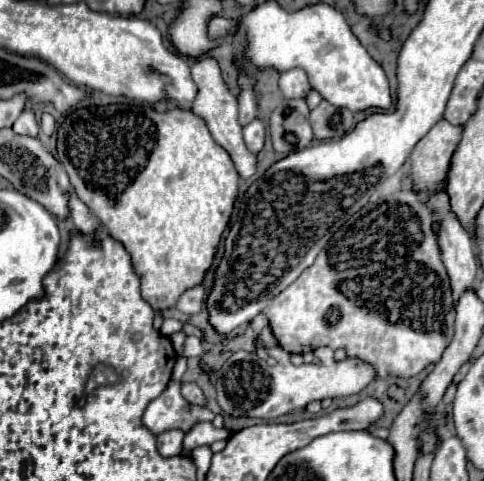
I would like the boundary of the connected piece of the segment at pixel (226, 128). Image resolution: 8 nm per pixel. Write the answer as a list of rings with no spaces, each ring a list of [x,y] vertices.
[[[210,56],[198,58],[198,62],[192,64],[192,80],[196,82],[196,88],[198,88],[196,102],[192,104],[192,112],[206,122],[212,138],[230,154],[240,178],[250,178],[256,172],[256,156],[252,152],[248,152],[248,148],[242,140],[242,126],[238,124],[238,100],[224,84],[218,62]]]

